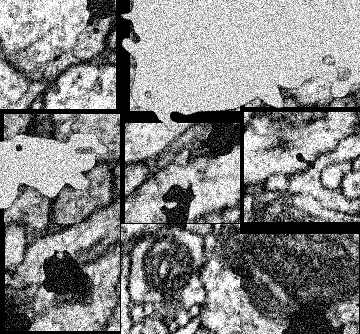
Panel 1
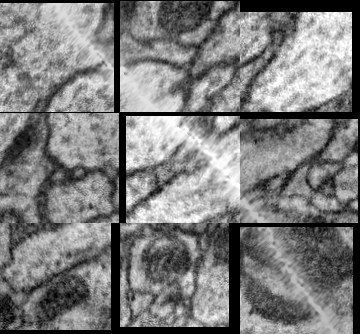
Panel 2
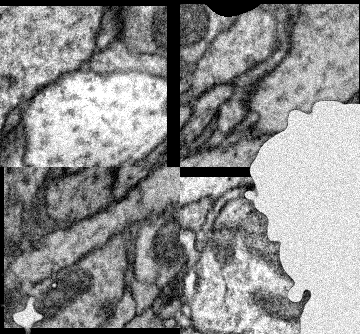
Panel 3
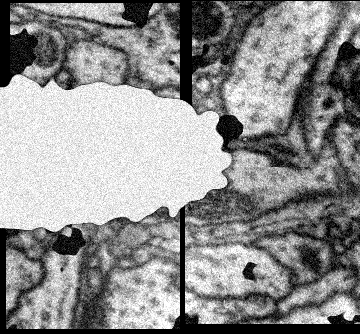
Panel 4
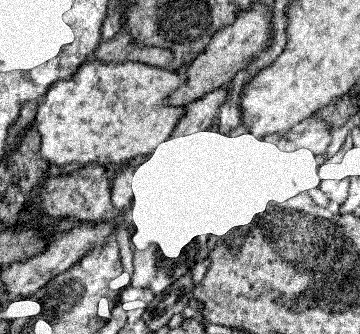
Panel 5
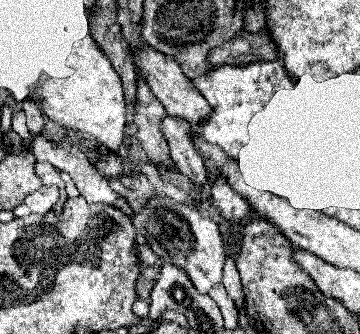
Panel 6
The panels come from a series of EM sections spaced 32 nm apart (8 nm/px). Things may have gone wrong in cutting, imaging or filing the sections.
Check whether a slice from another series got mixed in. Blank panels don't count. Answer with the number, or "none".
4

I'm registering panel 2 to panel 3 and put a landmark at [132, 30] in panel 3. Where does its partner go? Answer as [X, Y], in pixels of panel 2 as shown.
[135, 18]

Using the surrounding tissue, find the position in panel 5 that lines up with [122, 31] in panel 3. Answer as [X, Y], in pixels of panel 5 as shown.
[130, 24]

